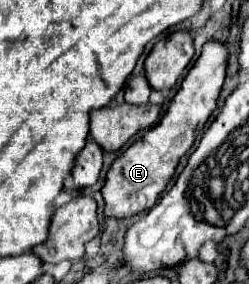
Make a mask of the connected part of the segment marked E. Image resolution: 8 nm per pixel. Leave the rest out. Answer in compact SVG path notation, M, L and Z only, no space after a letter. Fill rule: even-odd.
M206 41L200 57L184 77L178 93L174 95L166 115L160 119L156 127L152 127L142 139L132 143L108 169L106 183L102 187L102 197L106 201L104 215L106 217L130 217L140 215L152 209L170 183L182 155L196 141L196 133L206 125L212 111L216 109L218 95L222 91L222 83L226 77L226 59L228 49L222 41Z

